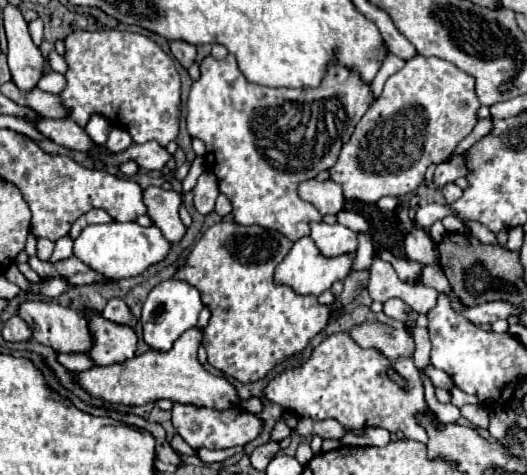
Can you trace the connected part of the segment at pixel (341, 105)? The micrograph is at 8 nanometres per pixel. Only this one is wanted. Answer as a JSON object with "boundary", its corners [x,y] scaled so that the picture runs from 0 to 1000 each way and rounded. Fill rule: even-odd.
{"boundary":[[[736,112],[729,124],[713,166],[702,179],[683,175],[683,162],[645,145],[626,141],[622,158],[607,175],[607,183],[573,183],[573,187],[516,187],[467,171],[448,137],[448,120],[433,116],[421,128],[406,120],[391,120],[380,137],[380,166],[368,171],[361,204],[357,204],[357,280],[361,288],[376,288],[391,305],[391,356],[398,347],[402,364],[414,373],[417,402],[440,427],[444,465],[455,474],[493,474],[501,482],[520,482],[543,495],[550,507],[565,507],[577,495],[588,495],[588,469],[611,465],[611,453],[592,436],[592,427],[577,427],[565,415],[562,394],[577,377],[592,377],[611,356],[626,356],[638,343],[638,326],[645,309],[664,293],[676,259],[687,251],[702,217],[725,196],[725,183],[740,158],[748,158],[759,141],[767,141],[763,124]]]}

